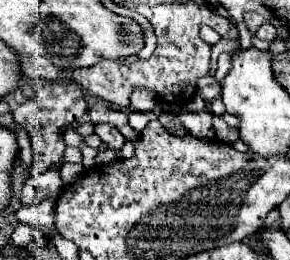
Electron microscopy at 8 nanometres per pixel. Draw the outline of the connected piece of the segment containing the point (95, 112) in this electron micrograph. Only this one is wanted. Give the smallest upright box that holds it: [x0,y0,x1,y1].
[87,104,139,140]

